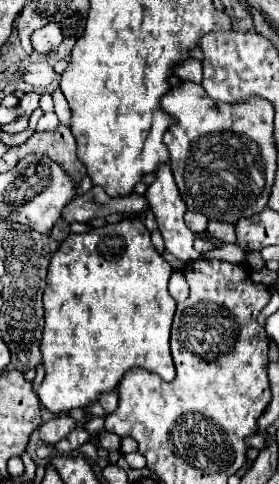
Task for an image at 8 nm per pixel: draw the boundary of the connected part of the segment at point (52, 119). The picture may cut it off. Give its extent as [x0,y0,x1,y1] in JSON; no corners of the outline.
[35,112,59,132]

